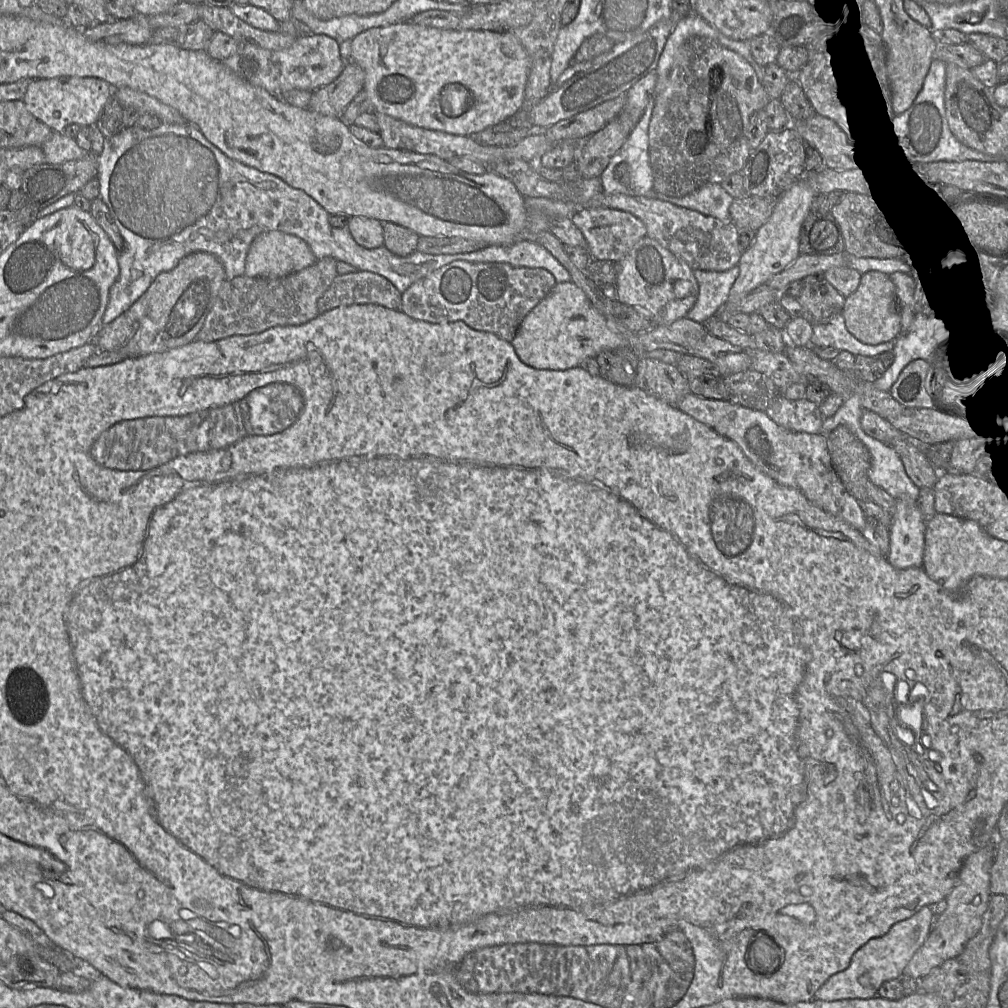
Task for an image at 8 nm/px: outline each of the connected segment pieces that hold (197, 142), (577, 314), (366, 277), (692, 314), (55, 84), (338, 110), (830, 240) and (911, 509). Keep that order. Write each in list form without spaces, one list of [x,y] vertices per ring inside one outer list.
[[[191,123],[162,124],[151,130],[133,126],[105,138],[103,150],[98,155],[97,178],[100,183],[99,197],[107,205],[124,240],[118,257],[119,277],[110,289],[102,325],[111,323],[128,310],[160,273],[172,270],[190,253],[207,252],[216,256],[223,264],[228,280],[243,276],[249,248],[253,240],[265,231],[278,230],[300,237],[309,245],[317,260],[345,253],[345,250],[353,251],[356,256],[357,252],[366,257],[384,254],[382,246],[378,250],[359,245],[347,227],[332,226],[329,223],[330,213],[303,190],[291,187],[273,174],[228,157]]]
[[[572,281],[556,283],[547,296],[523,319],[511,345],[524,364],[548,370],[578,367],[586,358],[596,358],[603,351],[628,346],[624,336],[610,326],[606,316],[593,306],[584,291]]]
[[[359,270],[339,274],[318,301],[321,313],[341,306],[374,304],[400,310],[402,294],[383,276]]]
[[[736,265],[726,271],[693,270],[693,273],[698,282],[699,294],[686,318],[703,323],[716,315],[727,302],[740,268]]]
[[[66,76],[51,79],[33,79],[23,102],[27,110],[52,131],[62,132],[70,124],[95,126],[100,112],[114,88],[105,80],[96,77]]]
[[[351,61],[333,82],[313,92],[307,108],[325,116],[341,117],[353,98],[363,89],[364,81],[364,70]]]
[[[810,210],[800,231],[800,253],[831,255],[844,250],[842,230],[832,213],[818,214]]]
[[[896,499],[891,516],[890,547],[886,559],[896,569],[922,567],[927,522],[917,501]]]

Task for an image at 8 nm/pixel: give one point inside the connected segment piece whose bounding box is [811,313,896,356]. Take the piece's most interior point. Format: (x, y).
(834, 333)

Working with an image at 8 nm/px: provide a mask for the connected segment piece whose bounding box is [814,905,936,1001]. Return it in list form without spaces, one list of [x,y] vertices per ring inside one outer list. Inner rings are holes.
[[[925,905],[911,917],[895,923],[883,936],[871,938],[853,954],[845,970],[828,978],[815,993],[814,1000],[870,999],[877,996],[881,985],[897,979],[915,952],[925,943],[936,917],[934,907]]]

